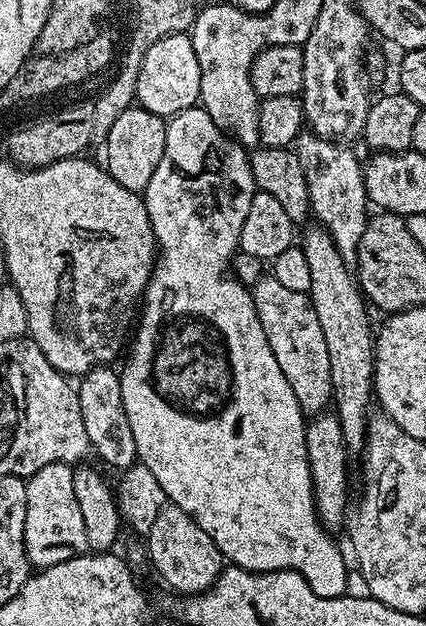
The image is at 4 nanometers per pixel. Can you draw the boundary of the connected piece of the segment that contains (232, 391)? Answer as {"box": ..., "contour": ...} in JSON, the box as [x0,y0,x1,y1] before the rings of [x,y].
{"box":[120,107,348,597],"contour":[[[201,107],[185,109],[166,121],[164,155],[160,158],[152,180],[144,191],[148,219],[152,223],[156,242],[156,260],[146,284],[146,292],[140,302],[136,328],[133,330],[132,340],[125,354],[126,366],[121,366],[120,369],[124,411],[128,411],[128,427],[132,427],[132,435],[136,439],[140,464],[148,467],[152,475],[156,475],[160,487],[164,487],[164,495],[169,504],[175,505],[180,511],[189,515],[197,525],[204,527],[208,539],[216,543],[216,547],[230,565],[238,565],[249,573],[271,573],[281,569],[291,569],[310,584],[316,595],[341,597],[346,591],[348,564],[346,565],[345,555],[338,550],[337,543],[330,538],[333,536],[323,529],[318,521],[312,491],[312,475],[308,471],[307,418],[302,412],[300,403],[296,403],[296,395],[292,395],[292,386],[288,383],[288,379],[284,379],[284,371],[280,371],[280,363],[276,363],[276,355],[272,355],[272,347],[268,347],[264,327],[260,327],[260,319],[256,315],[253,292],[239,283],[232,272],[232,262],[239,252],[240,227],[244,227],[244,219],[248,216],[248,207],[255,192],[254,176],[250,170],[247,150],[223,129],[216,127],[208,111],[204,111]]]}

